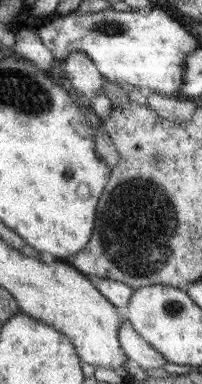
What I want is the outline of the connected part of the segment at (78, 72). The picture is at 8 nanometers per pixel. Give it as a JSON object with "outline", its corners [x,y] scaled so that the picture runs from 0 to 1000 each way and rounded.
{"outline":[[[361,133],[297,169],[317,182],[312,216],[342,219],[411,266],[441,268],[510,242],[520,206],[421,138]]]}

